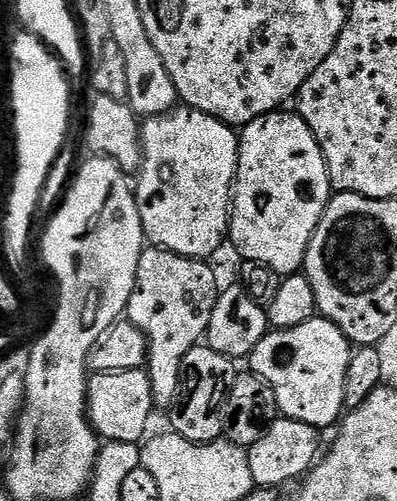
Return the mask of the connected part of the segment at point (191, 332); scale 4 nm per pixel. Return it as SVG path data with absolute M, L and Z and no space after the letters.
M152 246L144 249L141 261L137 261L137 277L125 315L147 338L146 373L151 378L156 408L175 406L179 400L181 361L185 361L189 349L200 346L207 334L209 317L213 317L213 305L217 305L221 290L209 264Z

